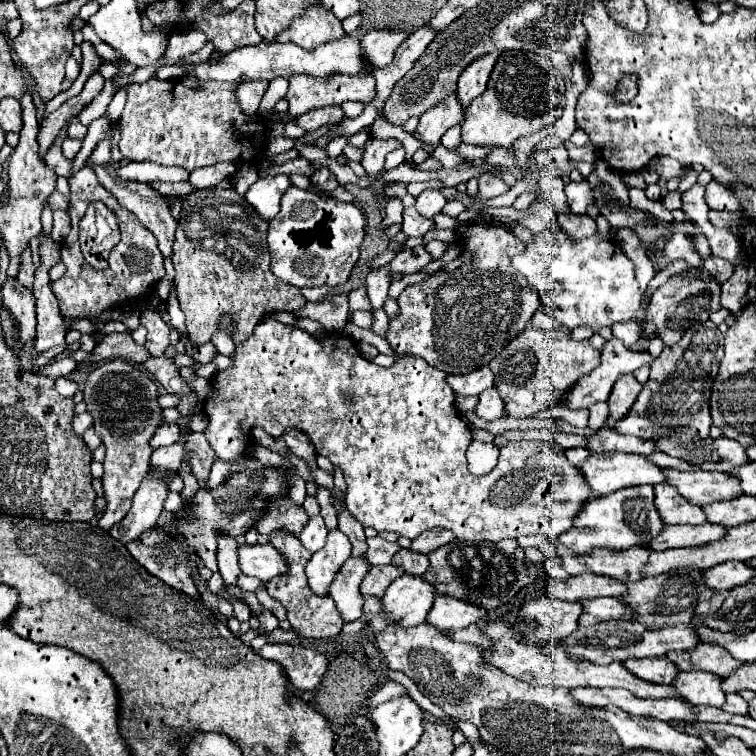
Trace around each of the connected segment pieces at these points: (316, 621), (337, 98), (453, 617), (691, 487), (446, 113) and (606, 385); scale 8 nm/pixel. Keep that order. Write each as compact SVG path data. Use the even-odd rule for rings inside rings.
M272 532L270 544L276 550L280 550L284 556L288 556L290 570L288 570L288 576L278 576L270 584L266 584L266 588L268 588L268 594L272 598L276 598L276 600L280 600L284 604L284 608L288 612L286 616L288 616L288 622L292 624L292 628L302 632L304 638L310 638L310 640L328 640L328 638L334 638L336 634L340 634L342 624L340 624L340 616L336 614L334 600L330 596L316 596L308 588L304 566L312 558L312 554L296 540L296 536L286 536L282 532Z
M290 76L290 86L286 92L286 100L290 104L288 114L298 118L310 110L324 108L330 104L340 106L342 102L356 100L368 102L374 92L374 78L364 76L364 80L356 76L334 76L332 80L312 78L312 76Z
M438 596L426 616L426 624L448 634L450 630L460 630L480 622L484 614L486 612L474 604L464 604L462 600L452 600L450 596Z
M666 468L664 476L666 482L674 486L682 498L698 506L732 500L742 494L740 488L736 488L736 480L724 472L680 472Z
M456 94L450 96L450 100L446 100L440 108L432 108L428 112L424 112L424 116L420 116L420 124L414 132L414 136L422 142L432 146L432 150L440 144L442 134L456 124L462 124L462 108L460 102L456 100Z
M612 338L612 340L606 342L606 346L604 346L604 350L602 350L602 362L600 362L600 366L594 368L588 376L576 380L576 382L572 384L572 388L566 392L566 396L562 396L560 406L568 406L570 410L582 410L582 408L588 410L588 408L590 408L592 404L596 404L596 402L606 402L608 396L610 396L610 390L612 390L612 386L614 386L614 382L616 382L616 378L618 378L620 374L624 374L624 372L634 372L636 368L640 368L640 366L644 366L644 364L650 364L650 362L652 362L652 356L650 356L648 352L630 352L630 350L626 350L626 348L622 346L620 340Z

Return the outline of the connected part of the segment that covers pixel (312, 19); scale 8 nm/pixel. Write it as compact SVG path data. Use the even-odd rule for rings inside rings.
M310 6L312 14L306 12L304 16L292 20L290 28L278 34L276 40L280 42L294 42L300 48L316 48L320 44L340 40L345 36L341 20L336 18L324 6Z

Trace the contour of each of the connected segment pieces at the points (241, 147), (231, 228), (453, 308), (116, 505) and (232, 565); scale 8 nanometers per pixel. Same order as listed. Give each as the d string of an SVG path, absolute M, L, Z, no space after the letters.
M148 80L144 84L130 84L128 102L122 112L122 128L120 128L120 150L126 158L136 162L154 162L160 166L180 166L188 172L198 170L202 166L212 166L216 162L238 162L240 154L244 160L254 158L262 152L260 136L264 134L264 124L260 118L246 118L238 104L234 90L238 84L228 82L200 82L200 90L190 90L182 80Z
M202 190L182 200L182 212L172 246L174 252L172 262L176 268L174 284L178 290L180 308L186 316L186 328L194 344L210 342L210 338L218 332L218 320L224 312L230 312L234 316L236 320L234 342L240 342L252 334L254 326L262 320L262 316L278 310L294 312L306 304L306 298L300 294L298 288L280 282L280 278L276 278L270 272L266 234L268 234L268 222L260 220L260 216L252 212L252 206L244 200L244 196L238 196L234 190Z
M472 222L462 230L462 242L464 250L476 252L474 262L468 262L454 272L436 272L422 284L406 286L396 300L400 312L396 318L390 318L386 332L386 340L396 356L420 356L430 366L446 374L468 374L488 366L488 362L526 328L532 314L542 306L540 296L536 296L536 288L532 288L526 278L512 268L512 256L522 252L524 244L510 230L492 224L478 226Z
M124 360L104 362L96 370L90 372L88 382L84 386L84 400L88 404L88 412L94 418L94 428L102 436L102 444L106 446L106 460L104 460L104 498L106 498L106 512L98 520L98 526L108 532L114 524L118 524L130 510L132 498L150 468L150 438L154 436L156 428L160 426L160 412L158 406L158 386L144 372L142 364L128 364Z
M220 534L218 540L218 566L220 574L226 584L236 586L236 580L240 576L240 566L238 566L238 552L236 552L236 540L230 536Z

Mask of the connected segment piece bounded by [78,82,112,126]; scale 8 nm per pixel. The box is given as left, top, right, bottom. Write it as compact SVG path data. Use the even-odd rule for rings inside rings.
M106 82L104 88L102 88L102 92L78 114L80 122L82 122L84 126L88 126L88 124L94 122L96 118L100 118L100 116L104 114L104 110L106 110L106 106L108 106L110 100L112 100L112 82Z

